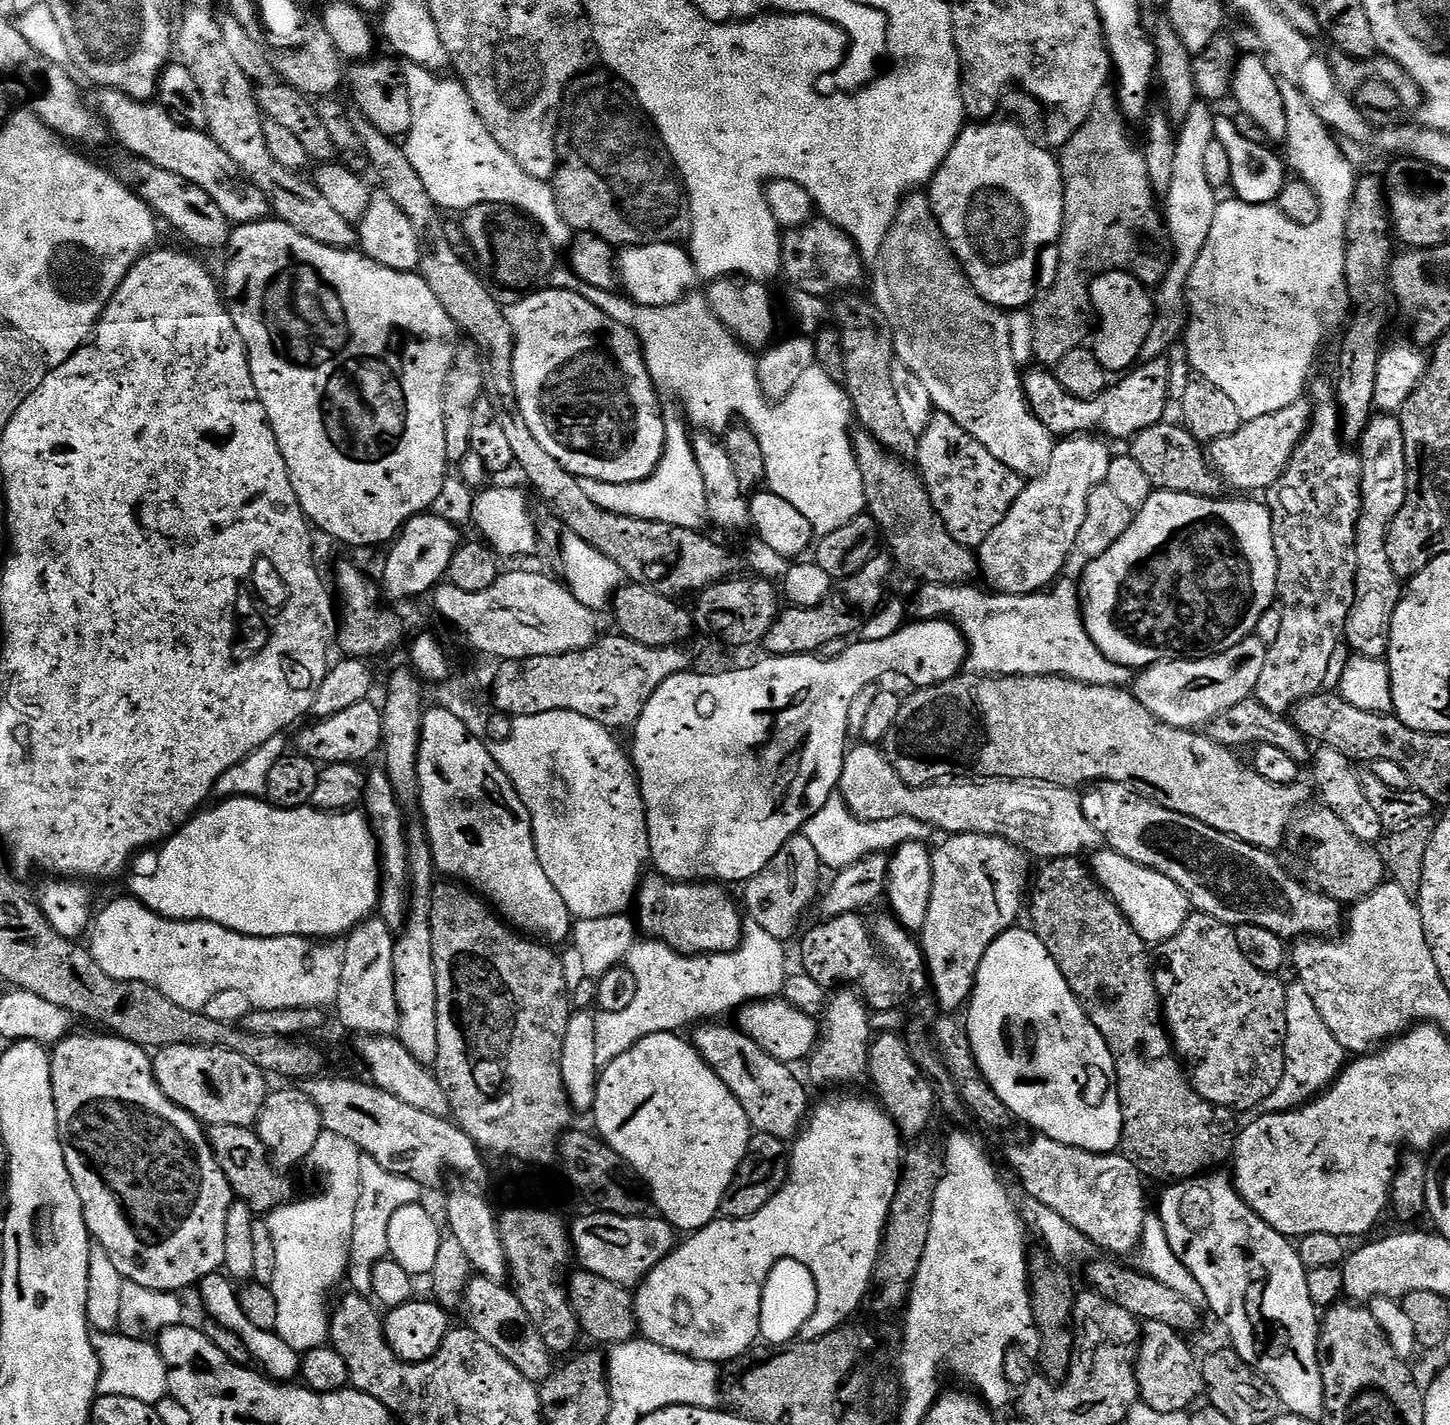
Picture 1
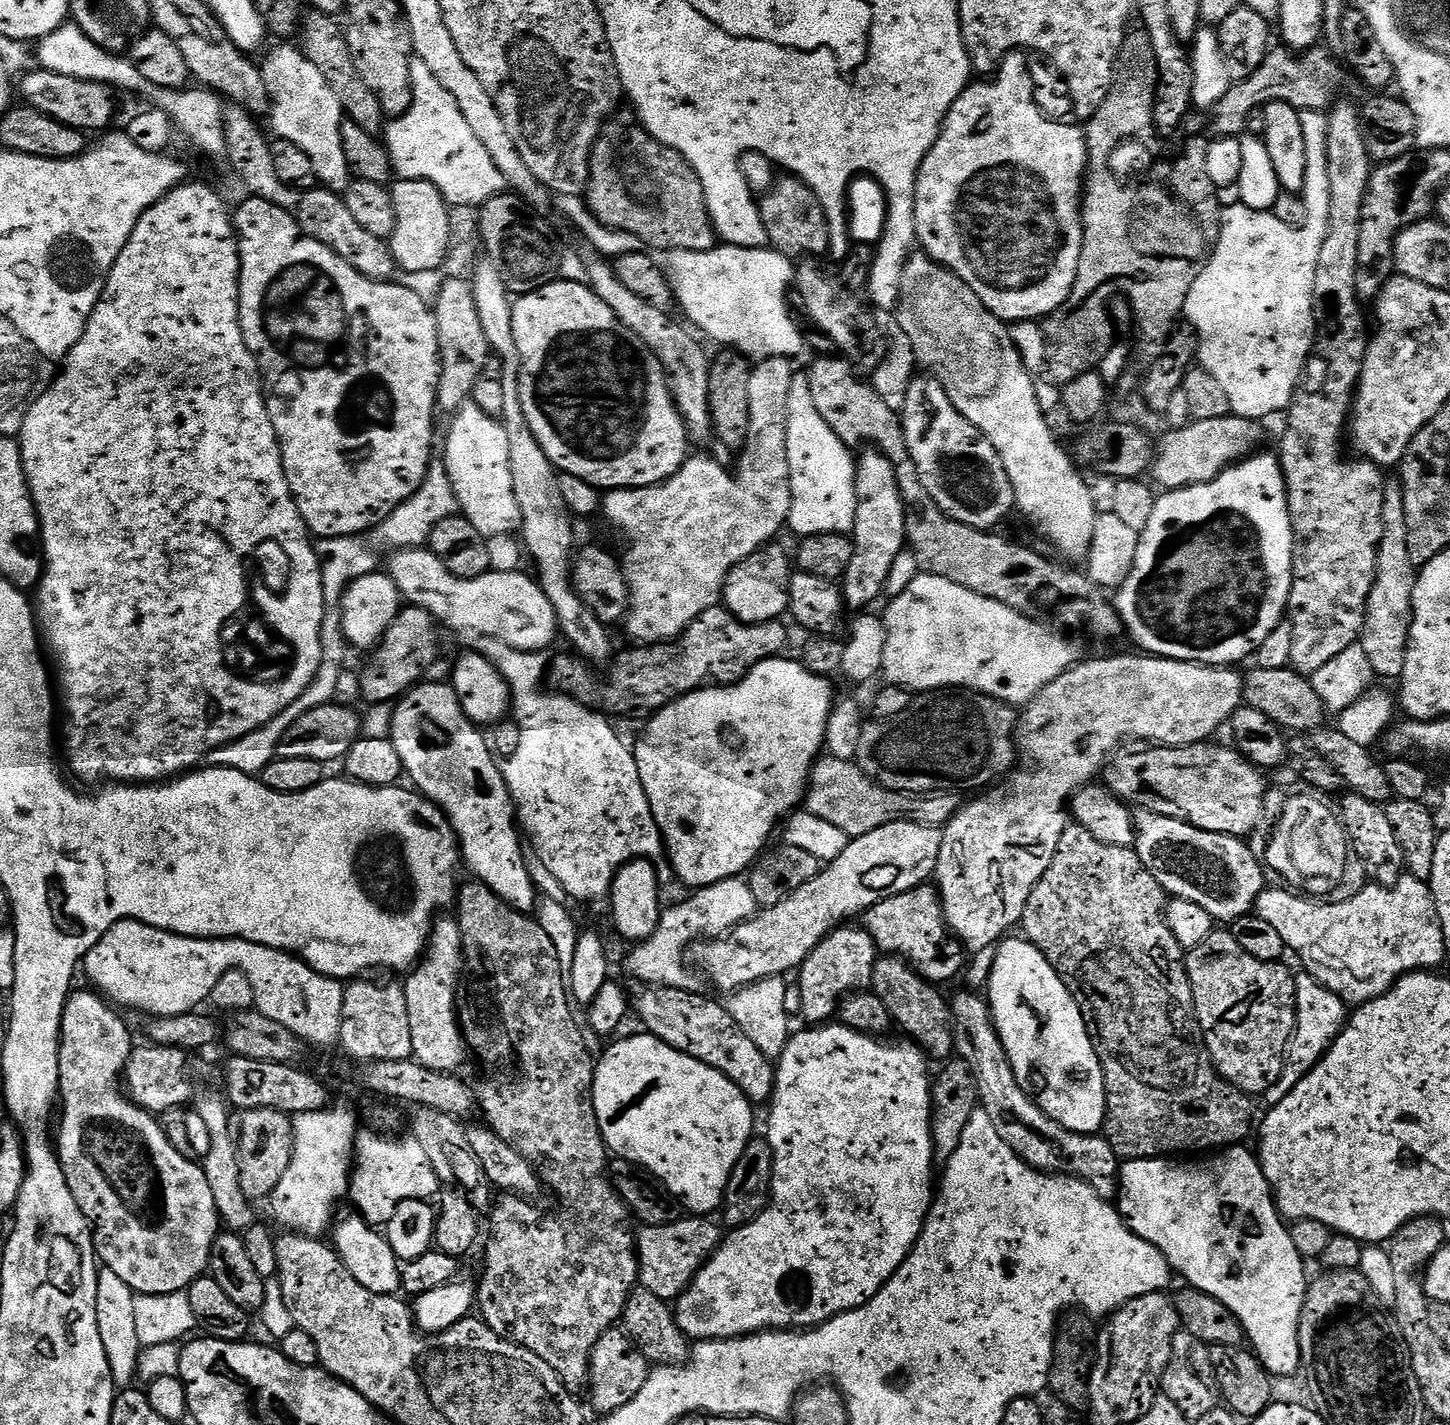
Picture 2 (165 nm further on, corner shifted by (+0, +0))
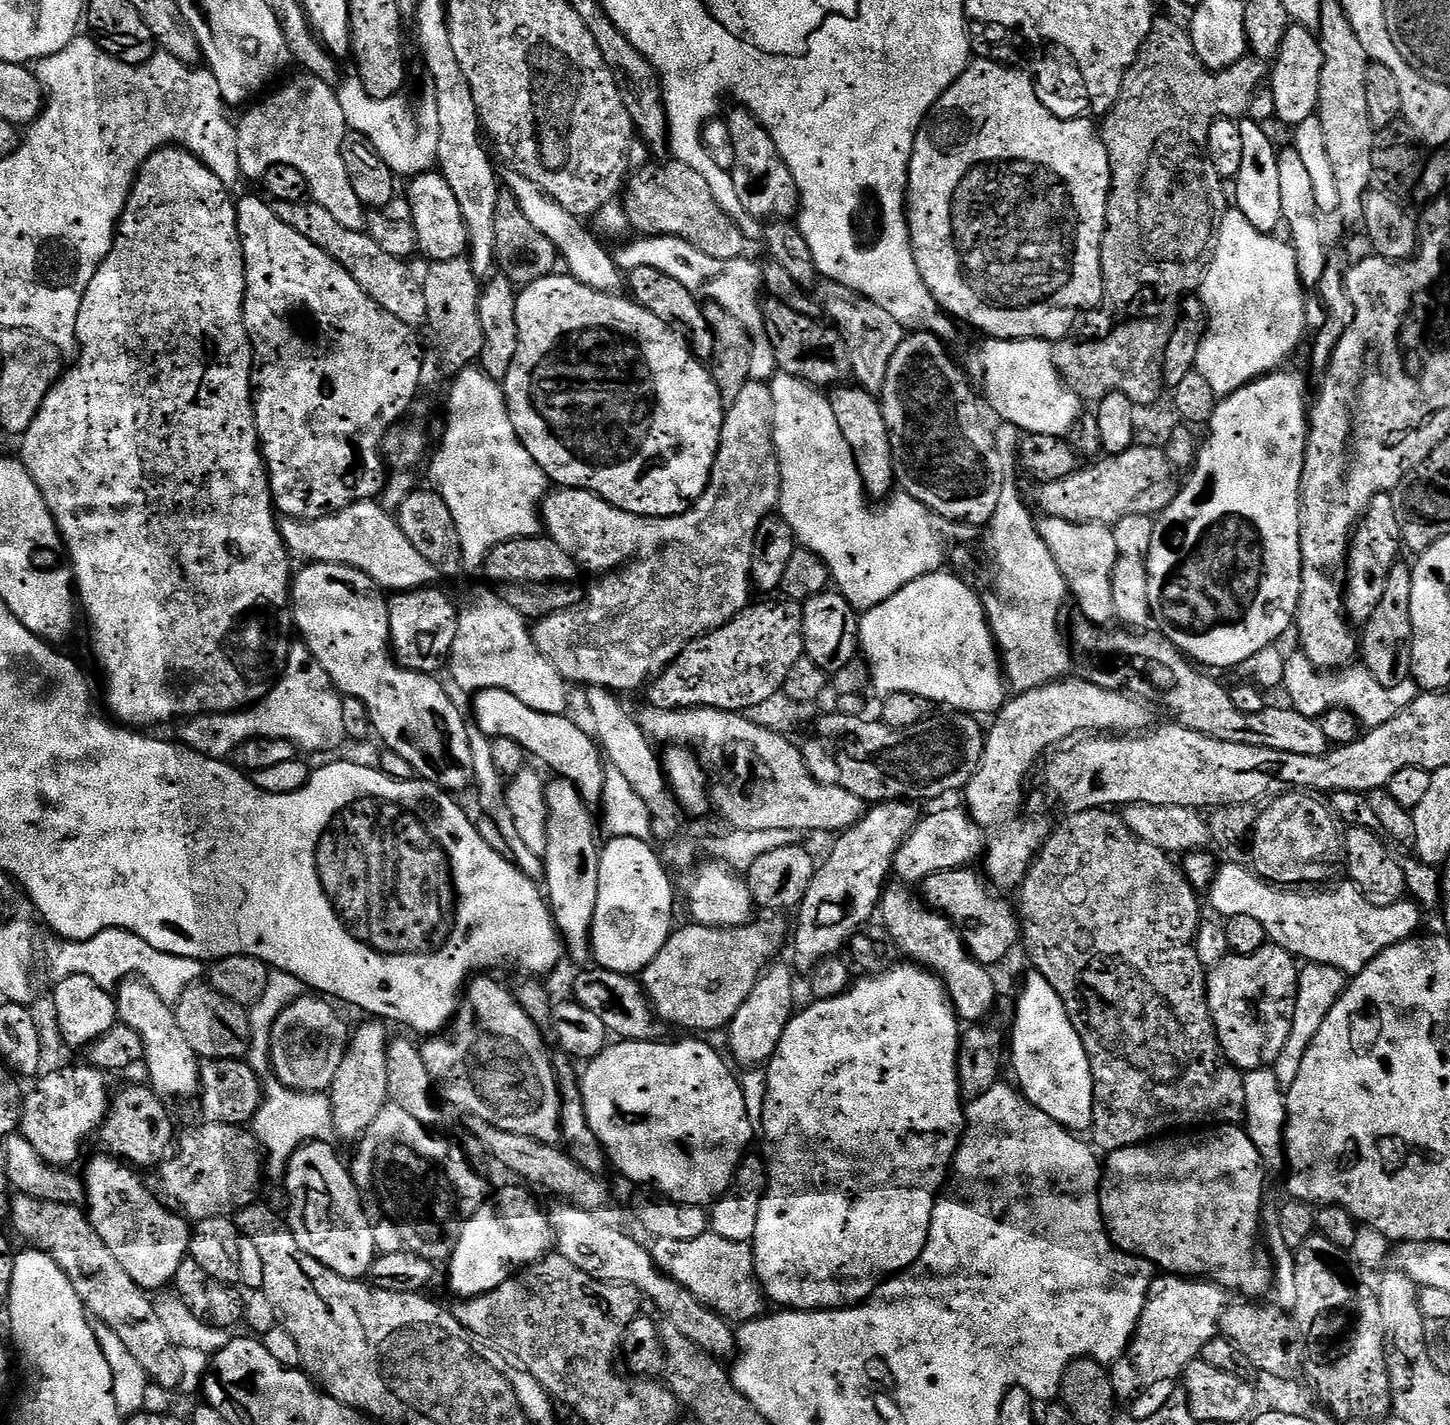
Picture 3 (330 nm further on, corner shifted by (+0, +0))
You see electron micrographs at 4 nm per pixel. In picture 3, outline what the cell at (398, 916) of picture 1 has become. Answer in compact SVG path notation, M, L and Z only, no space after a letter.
M480 974L467 985L462 1003L452 1021L443 1032L423 1041L420 1053L430 1070L432 1083L445 1101L449 1100L464 1114L478 1116L495 1128L510 1134L522 1134L543 1144L559 1145L562 1140L560 1119L564 1098L560 1095L560 1082L556 1079L553 1053L548 1053L541 1025L532 1021L519 999L504 984L491 980L491 975Z

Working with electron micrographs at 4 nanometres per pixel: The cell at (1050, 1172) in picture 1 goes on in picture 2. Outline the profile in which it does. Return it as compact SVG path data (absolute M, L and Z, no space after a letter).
M960 992L951 997L952 1033L956 1039L955 1055L970 1066L976 1079L979 1107L990 1114L990 1122L994 1122L994 1130L1002 1137L1002 1142L1018 1154L1025 1164L1037 1168L1040 1172L1076 1176L1085 1180L1099 1196L1112 1198L1118 1192L1118 1177L1121 1161L1116 1151L1111 1148L1103 1135L1087 1136L1074 1130L1066 1130L1050 1114L1039 1108L1036 1101L1016 1080L1014 1066L1010 1066L1010 1058L1006 1054L1006 1046L1002 1046L1002 1038L996 1029L992 1017L992 1005L983 995L976 992Z

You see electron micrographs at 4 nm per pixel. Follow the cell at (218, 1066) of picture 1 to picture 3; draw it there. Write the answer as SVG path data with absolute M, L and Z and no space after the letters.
M83 1066L84 1068L56 1068L53 1072L45 1071L35 1081L32 1093L25 1095L20 1110L19 1135L34 1148L37 1154L53 1168L67 1169L80 1156L80 1143L88 1135L95 1133L108 1117L110 1107L110 1091L108 1092L109 1073L101 1068Z

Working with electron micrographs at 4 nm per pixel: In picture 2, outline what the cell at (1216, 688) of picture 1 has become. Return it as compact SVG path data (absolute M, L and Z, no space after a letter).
M1151 654L1136 655L1140 656L1085 659L1066 670L1066 674L1054 678L1054 682L1026 705L1018 720L1018 748L1032 759L1032 772L1013 771L1007 777L1005 788L997 787L992 790L997 792L977 795L980 796L977 800L969 804L967 801L954 818L943 825L942 854L938 854L934 884L940 893L944 921L953 936L964 941L969 949L991 949L1011 933L1008 931L1015 924L1017 927L1023 921L1026 902L1042 874L1046 874L1058 850L1058 842L1062 842L1062 834L1069 826L1070 812L1066 805L1079 789L1101 775L1110 754L1121 747L1123 740L1137 736L1144 740L1140 742L1155 742L1160 746L1203 744L1215 737L1212 735L1223 724L1225 727L1241 707L1244 678L1239 671L1236 673L1235 667L1189 664L1187 660L1166 660Z

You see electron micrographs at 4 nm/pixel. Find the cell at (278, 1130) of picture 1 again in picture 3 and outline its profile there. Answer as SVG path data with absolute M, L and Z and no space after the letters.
M207 1122L201 1125L197 1132L188 1132L185 1136L183 1133L179 1137L178 1147L158 1168L160 1184L165 1192L163 1195L192 1222L204 1220L208 1216L235 1214L247 1204L257 1203L256 1191L260 1188L260 1172L262 1176L262 1149L255 1135L247 1127Z

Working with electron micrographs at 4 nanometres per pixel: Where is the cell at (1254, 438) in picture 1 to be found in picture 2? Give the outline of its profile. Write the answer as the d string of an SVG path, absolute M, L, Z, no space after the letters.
M1229 414L1222 418L1192 420L1185 428L1165 431L1154 448L1151 479L1157 485L1160 483L1164 490L1188 488L1191 484L1210 482L1233 464L1247 460L1259 449L1256 447L1264 440L1264 432L1260 428L1263 427L1259 420L1247 420Z

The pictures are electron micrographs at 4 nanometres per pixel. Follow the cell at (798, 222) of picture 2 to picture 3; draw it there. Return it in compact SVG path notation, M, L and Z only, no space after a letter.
M736 106L726 116L730 140L734 142L734 166L732 181L742 206L754 218L771 222L773 220L792 220L795 212L802 208L800 188L796 184L796 176L790 174L790 166L778 154L778 146L774 146L774 138L758 122L756 115L743 106Z

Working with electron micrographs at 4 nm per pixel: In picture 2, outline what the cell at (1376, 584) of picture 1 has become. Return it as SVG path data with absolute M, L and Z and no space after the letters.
M1392 478L1384 486L1384 533L1378 550L1376 581L1370 590L1368 613L1364 619L1364 630L1358 643L1366 650L1370 666L1375 675L1399 681L1406 666L1408 635L1412 625L1412 595L1418 575L1406 546L1406 510L1404 509L1404 486L1399 479Z

